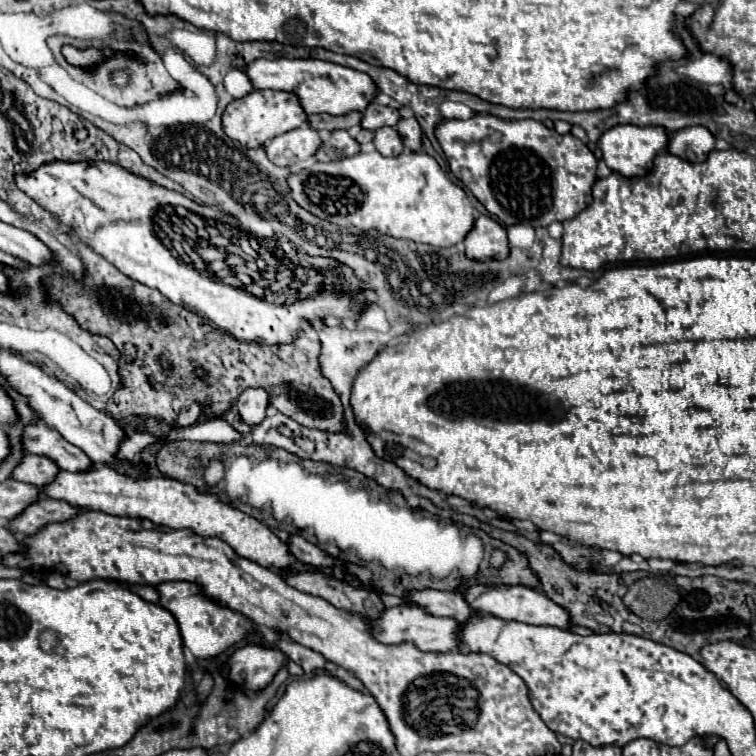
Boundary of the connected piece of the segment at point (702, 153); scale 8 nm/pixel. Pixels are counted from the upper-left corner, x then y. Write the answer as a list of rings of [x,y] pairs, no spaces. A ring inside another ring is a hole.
[[[691,126],[669,134],[667,152],[687,162],[703,162],[713,150],[713,144],[715,138],[713,134],[709,134],[709,130],[701,130],[701,126]]]

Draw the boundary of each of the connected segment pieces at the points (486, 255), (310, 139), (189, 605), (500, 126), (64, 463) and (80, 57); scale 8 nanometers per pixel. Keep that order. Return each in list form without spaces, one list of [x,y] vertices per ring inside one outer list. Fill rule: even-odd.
[[[477,216],[473,228],[463,240],[469,260],[503,260],[509,254],[505,228],[489,216]]]
[[[301,126],[301,128],[289,130],[281,136],[275,136],[263,148],[271,162],[275,162],[277,166],[287,166],[287,162],[291,158],[305,160],[305,158],[313,156],[317,152],[319,144],[321,144],[319,134],[309,126]]]
[[[165,582],[165,586],[157,586],[157,590],[161,594],[159,604],[177,618],[181,636],[183,636],[183,644],[199,660],[213,660],[219,654],[223,654],[227,648],[245,640],[249,634],[255,632],[255,626],[249,620],[243,622],[241,614],[237,614],[229,608],[221,608],[217,602],[205,598],[201,594],[199,586],[193,586],[189,582]]]
[[[475,114],[467,120],[443,120],[435,126],[435,138],[439,140],[451,172],[461,180],[471,194],[497,216],[505,226],[527,224],[533,228],[547,228],[551,222],[575,218],[591,204],[591,188],[595,182],[597,158],[581,144],[573,134],[557,134],[545,128],[537,120],[499,120],[491,114]]]
[[[37,420],[35,424],[23,426],[21,448],[29,454],[45,456],[57,468],[69,470],[69,472],[89,470],[89,466],[93,464],[81,448],[65,442],[65,438],[57,430],[45,426],[45,422],[41,420]]]
[[[65,46],[65,48],[63,48],[63,56],[65,56],[67,62],[73,64],[73,66],[93,68],[93,66],[99,64],[105,56],[109,56],[109,50],[105,50],[105,52],[101,54],[99,50],[93,50],[93,48],[89,48],[89,50],[75,50],[75,48],[71,48],[71,46]]]

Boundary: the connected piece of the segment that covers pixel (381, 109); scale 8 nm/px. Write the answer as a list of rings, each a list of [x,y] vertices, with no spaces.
[[[371,102],[365,110],[363,110],[363,120],[361,120],[361,128],[365,130],[379,130],[383,126],[395,126],[399,120],[399,112],[395,108],[389,106],[381,106]]]

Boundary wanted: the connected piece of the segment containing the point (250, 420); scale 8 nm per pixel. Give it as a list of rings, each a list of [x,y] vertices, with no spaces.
[[[249,388],[243,390],[239,394],[239,398],[235,400],[235,408],[239,418],[249,424],[249,426],[257,426],[263,418],[265,418],[265,410],[267,410],[267,394],[261,388]]]

